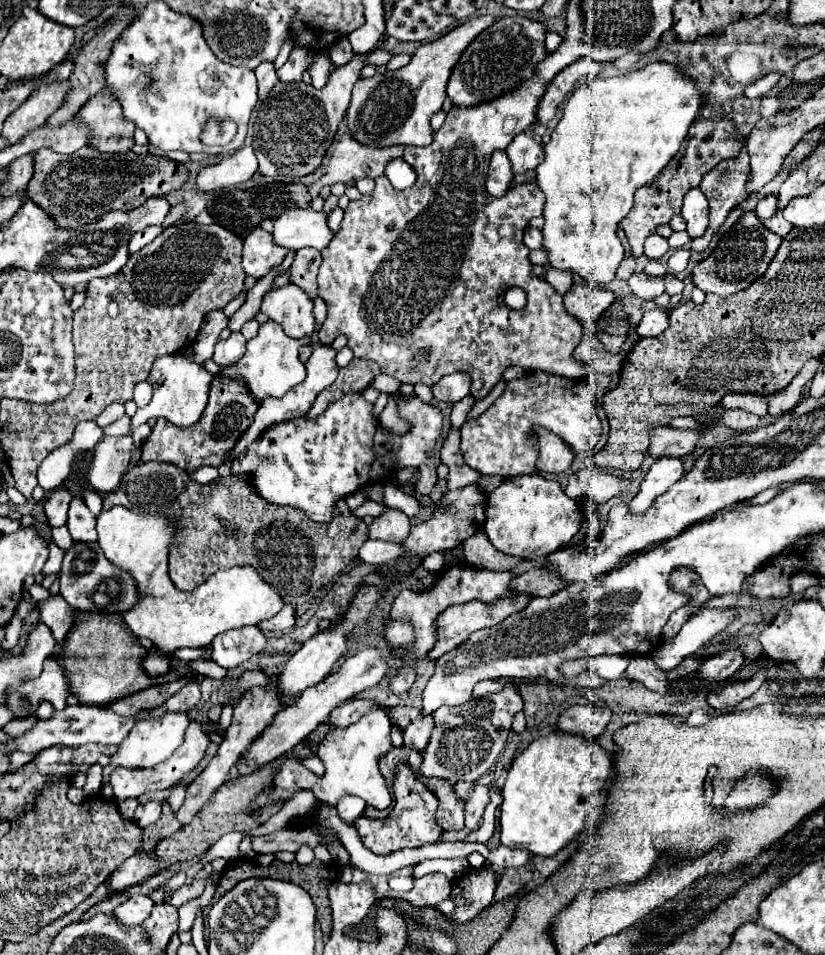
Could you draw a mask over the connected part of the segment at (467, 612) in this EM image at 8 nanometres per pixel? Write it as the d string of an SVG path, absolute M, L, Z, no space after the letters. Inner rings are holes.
M507 596L507 598L499 598L499 600L493 600L491 604L487 602L469 602L469 604L457 604L457 606L451 606L447 608L445 612L439 614L439 620L435 620L435 628L439 628L439 640L435 642L435 648L431 652L431 656L427 656L429 660L437 660L439 656L443 656L445 652L457 648L459 644L463 644L473 632L477 630L483 630L483 628L491 628L499 622L503 622L507 616L511 616L513 612L519 612L527 606L531 598L529 596Z

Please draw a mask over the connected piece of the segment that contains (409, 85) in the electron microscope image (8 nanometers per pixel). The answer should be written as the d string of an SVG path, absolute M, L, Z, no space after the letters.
M477 16L457 26L449 34L441 36L431 44L423 44L413 54L411 62L395 72L385 72L385 76L375 74L373 78L363 78L355 84L351 104L347 110L347 130L371 148L387 148L395 144L403 146L429 146L433 142L431 116L441 110L447 94L447 80L453 66L457 64L461 52L467 44L495 22L493 16Z

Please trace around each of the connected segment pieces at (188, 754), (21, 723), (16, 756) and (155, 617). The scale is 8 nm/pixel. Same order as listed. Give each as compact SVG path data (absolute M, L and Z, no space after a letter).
M191 722L187 726L187 732L185 732L185 742L183 746L179 746L173 756L169 756L163 764L157 764L155 768L149 768L149 770L125 770L125 768L117 768L113 774L111 774L111 788L113 788L113 798L115 800L127 800L127 798L139 798L141 794L145 792L151 792L151 790L165 790L165 788L173 788L175 784L179 784L179 780L189 774L199 762L201 758L205 756L205 750L209 746L209 738L203 734L201 730L201 724L199 722Z
M27 718L27 720L9 720L1 730L3 732L7 732L9 736L19 736L19 734L25 734L29 728L31 728L31 724L35 724L37 722L37 718Z
M15 751L10 755L9 772L15 772L26 763L34 759L36 754L23 754L20 751Z
M113 506L97 516L99 546L107 560L123 568L139 588L139 604L123 612L123 620L137 638L149 638L155 646L175 652L179 648L203 648L225 630L257 626L261 620L275 616L283 608L279 592L263 582L257 570L229 568L217 570L207 582L193 592L181 592L167 574L167 550L175 528L159 514L139 514L123 506Z

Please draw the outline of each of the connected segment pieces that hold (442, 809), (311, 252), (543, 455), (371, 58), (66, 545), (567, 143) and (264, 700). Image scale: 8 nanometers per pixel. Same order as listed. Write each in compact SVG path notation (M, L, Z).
M429 780L431 792L439 798L439 810L435 812L435 822L445 830L463 830L463 800L455 796L455 788L447 780Z
M301 248L295 252L293 264L289 268L289 282L303 288L309 298L317 298L317 272L321 266L321 252L315 248Z
M535 428L535 430L537 430L537 448L539 448L537 470L549 472L549 474L567 472L575 458L571 448L553 432L545 428Z
M381 48L381 50L375 50L375 52L371 52L369 56L367 56L367 62L369 64L375 64L375 66L383 66L383 64L387 64L389 60L391 60L391 52L387 52L385 48Z
M61 526L61 528L55 528L55 530L53 530L53 542L55 542L55 546L59 546L63 552L67 552L67 550L73 546L73 540L71 540L71 534L69 534L67 526Z
M653 62L641 70L615 78L595 78L573 92L565 104L563 118L551 134L549 148L545 144L545 160L535 170L535 182L545 194L545 224L541 234L543 248L547 250L547 264L551 268L579 274L595 286L605 286L615 278L623 260L617 226L629 214L635 190L653 182L675 156L689 126L697 118L701 102L695 82L691 82L677 66L667 62Z
M269 682L269 688L251 688L247 694L243 694L239 698L239 702L233 706L233 722L231 726L225 730L225 738L219 746L219 750L215 752L215 756L211 758L211 762L207 764L207 768L187 786L187 796L183 806L177 810L177 820L181 824L189 824L197 812L205 806L205 802L211 798L211 794L229 778L231 768L235 766L235 762L239 760L239 756L251 746L251 742L263 732L263 728L267 728L267 724L271 724L271 718L279 712L281 704L279 704L279 690L275 688L275 682Z

